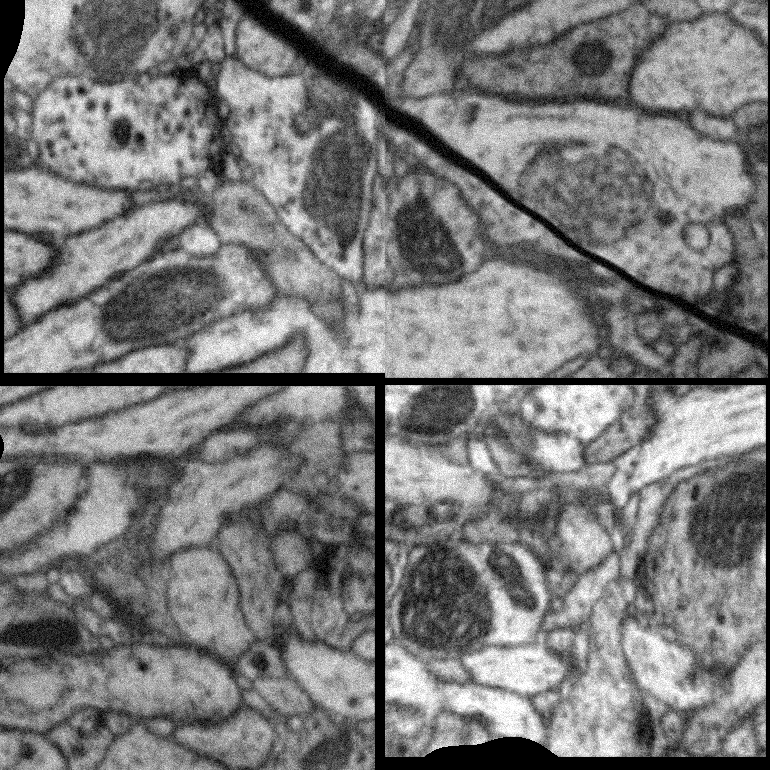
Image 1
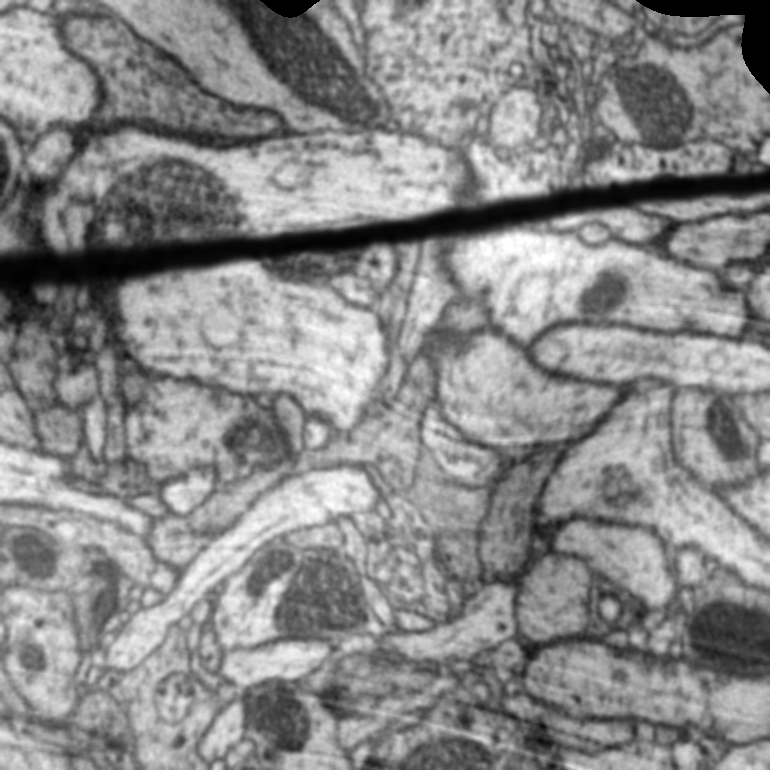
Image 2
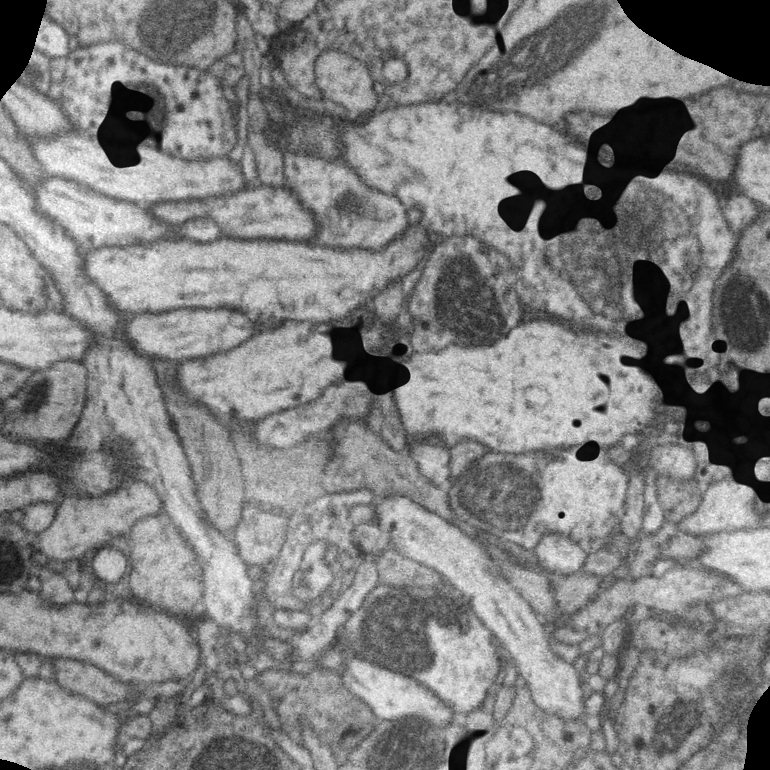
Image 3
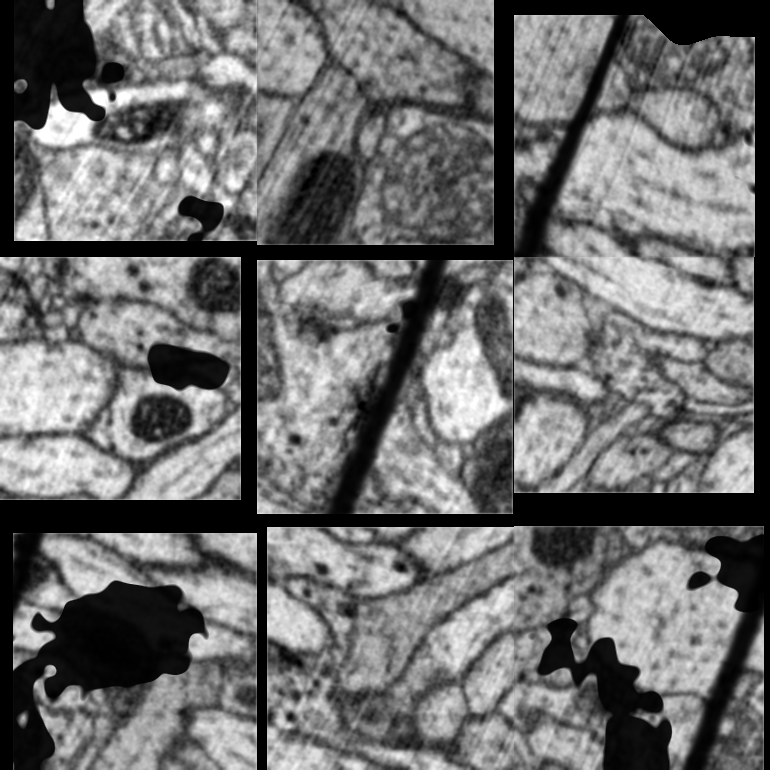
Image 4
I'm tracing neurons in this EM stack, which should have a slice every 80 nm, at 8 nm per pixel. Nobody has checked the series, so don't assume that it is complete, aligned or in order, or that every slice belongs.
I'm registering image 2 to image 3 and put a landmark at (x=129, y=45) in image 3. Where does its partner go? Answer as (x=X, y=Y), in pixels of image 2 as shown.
(x=692, y=139)

